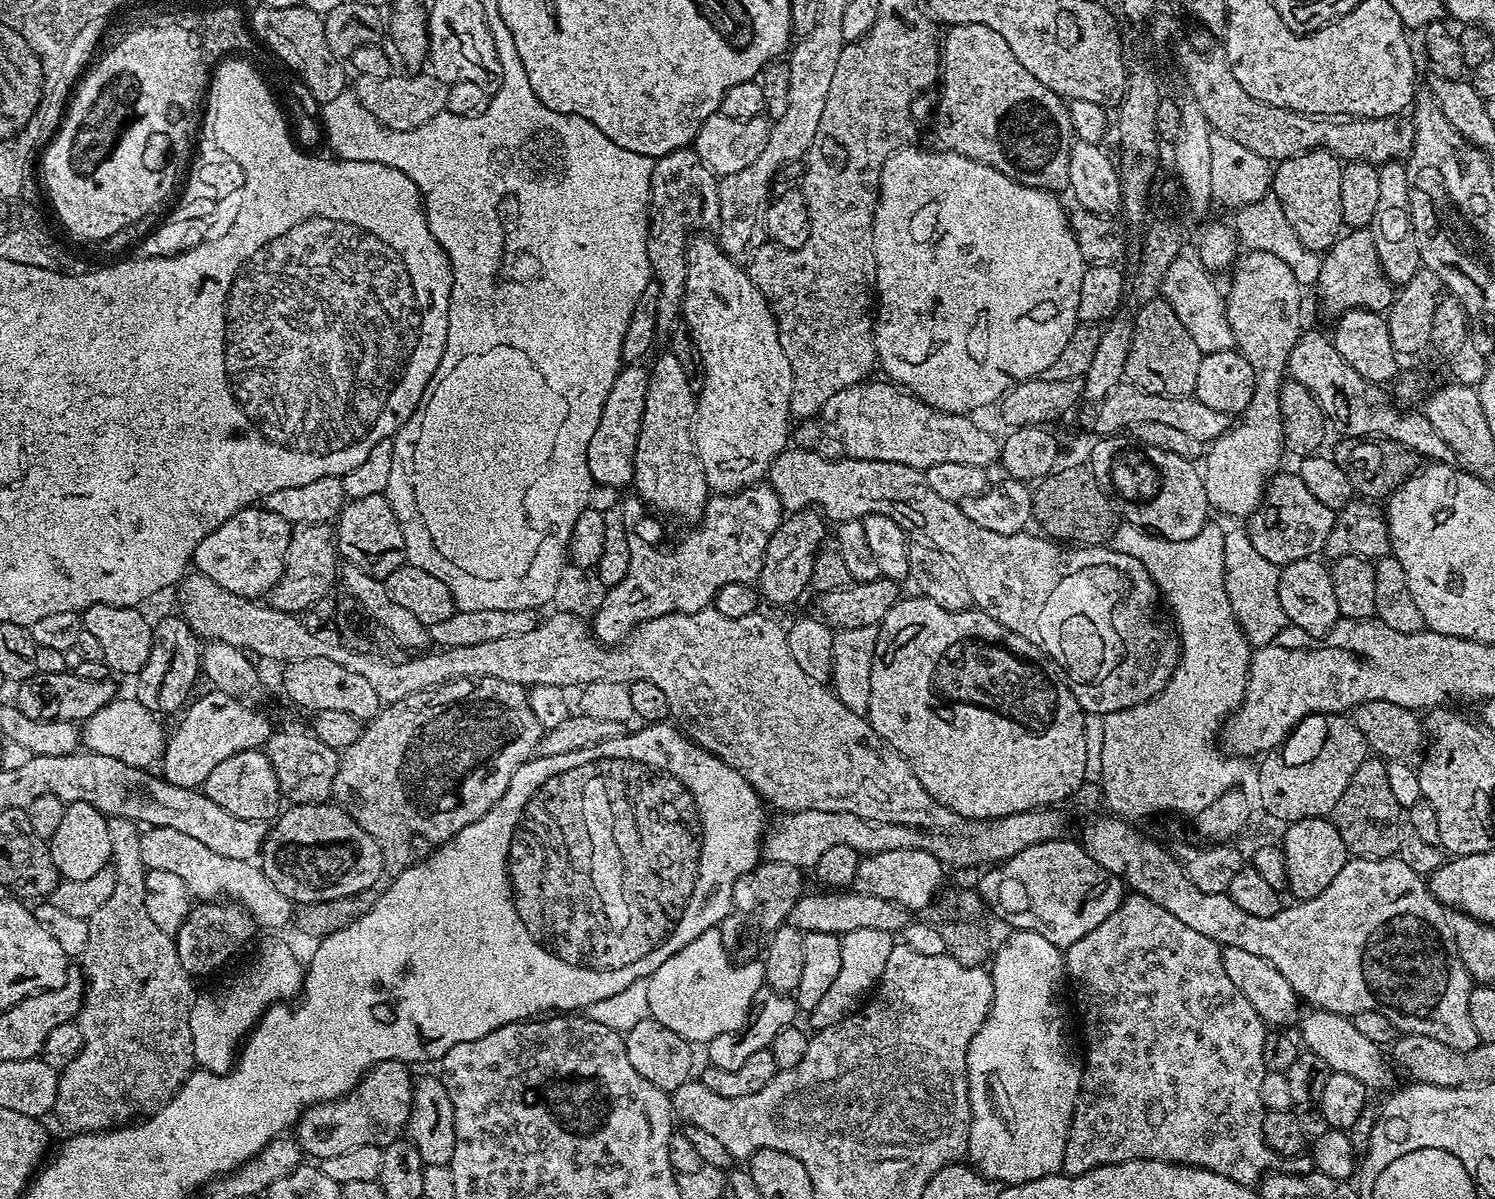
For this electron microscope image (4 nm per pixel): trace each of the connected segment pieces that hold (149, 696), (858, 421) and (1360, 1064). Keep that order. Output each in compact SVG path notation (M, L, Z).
M173 614L173 616L162 617L158 622L155 621L152 624L150 658L146 658L146 666L142 666L139 676L135 677L134 698L151 712L163 714L163 712L177 711L176 713L179 713L189 703L196 679L198 681L201 679L201 651L201 641L183 616Z
M877 378L869 379L867 382L861 382L850 386L846 390L838 390L838 394L834 394L834 398L830 398L830 402L826 402L822 416L825 421L834 429L837 436L846 446L846 452L853 460L877 460L878 462L898 462L905 464L911 468L918 468L927 470L930 466L934 466L938 462L966 462L966 466L978 466L982 469L987 469L988 464L996 464L1000 458L1000 444L995 440L986 429L980 424L975 424L973 417L968 414L961 414L959 412L940 412L937 408L932 408L926 402L922 402L911 392L901 390L897 385L891 382L885 382L883 379L876 380Z
M1316 1006L1313 1012L1308 1012L1305 1016L1303 1013L1299 1017L1299 1043L1307 1051L1318 1054L1318 1058L1322 1058L1322 1062L1326 1062L1326 1066L1332 1072L1351 1074L1353 1078L1358 1078L1358 1082L1362 1082L1370 1090L1388 1087L1391 1089L1393 1087L1392 1072L1394 1073L1394 1068L1387 1059L1384 1061L1380 1057L1381 1045L1370 1042L1370 1038L1364 1037L1359 1030L1354 1030L1352 1021L1347 1015L1341 1014L1339 1011L1336 1011L1337 1013L1327 1012L1324 1008L1327 1007Z

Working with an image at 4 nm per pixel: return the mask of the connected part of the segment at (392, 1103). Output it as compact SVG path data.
M383 1060L371 1068L351 1090L337 1100L327 1100L325 1104L314 1104L295 1125L294 1132L300 1141L300 1149L305 1157L313 1156L316 1162L326 1158L335 1158L337 1154L355 1150L358 1146L386 1147L405 1135L412 1109L412 1086L414 1076L411 1076L409 1065L400 1060Z

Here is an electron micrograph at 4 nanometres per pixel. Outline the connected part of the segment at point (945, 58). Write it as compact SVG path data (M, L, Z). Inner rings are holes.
M953 24L943 33L940 46L940 101L936 104L936 136L943 147L979 164L990 166L1022 186L1059 193L1068 188L1070 150L1074 143L1071 114L1063 96L1054 94L1006 46L990 26Z

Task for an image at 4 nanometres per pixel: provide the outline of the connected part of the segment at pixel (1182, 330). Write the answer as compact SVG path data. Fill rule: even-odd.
M1148 298L1132 320L1130 354L1126 358L1124 375L1127 383L1138 386L1150 394L1163 396L1191 396L1198 382L1198 362L1201 353L1190 338L1186 326L1178 322L1172 303L1163 298Z

